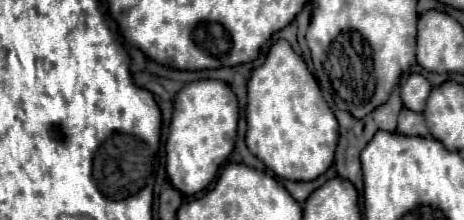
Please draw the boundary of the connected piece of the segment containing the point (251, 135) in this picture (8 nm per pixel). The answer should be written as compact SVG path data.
M286 40L272 44L264 64L252 70L246 104L246 146L278 178L314 180L328 170L338 142L338 120L306 62Z

